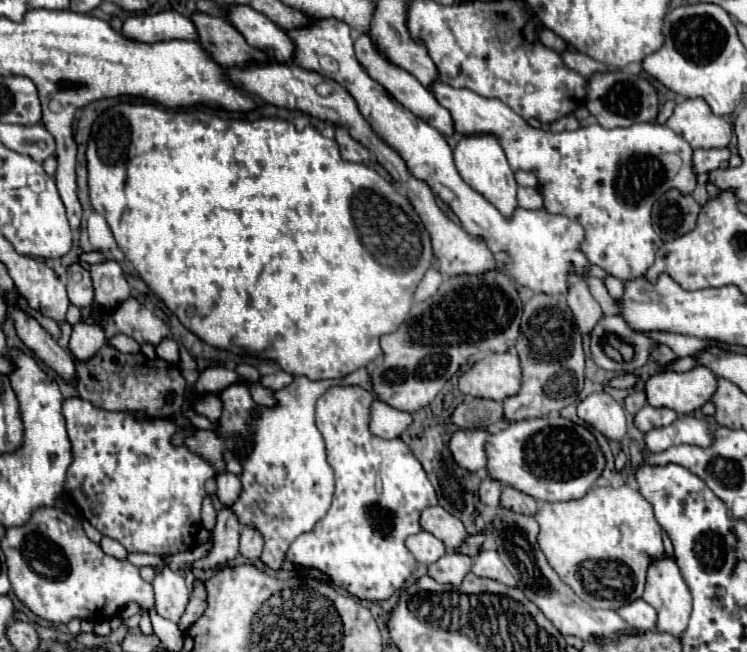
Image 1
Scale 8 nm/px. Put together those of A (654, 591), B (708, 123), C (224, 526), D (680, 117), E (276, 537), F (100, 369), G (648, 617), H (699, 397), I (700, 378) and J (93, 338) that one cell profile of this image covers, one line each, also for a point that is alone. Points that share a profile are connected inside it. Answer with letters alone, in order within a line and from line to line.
A
B D
C
E
F
G
H I
J

